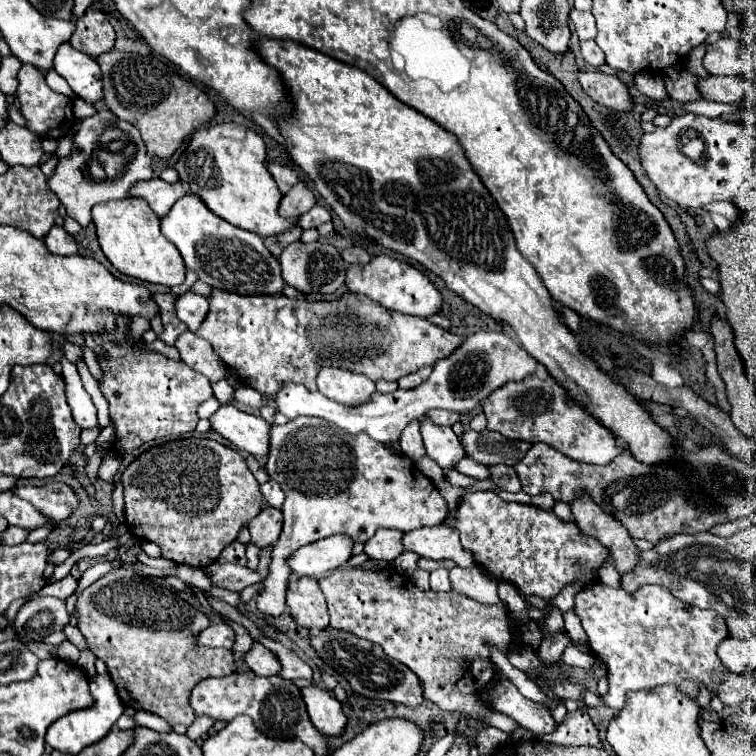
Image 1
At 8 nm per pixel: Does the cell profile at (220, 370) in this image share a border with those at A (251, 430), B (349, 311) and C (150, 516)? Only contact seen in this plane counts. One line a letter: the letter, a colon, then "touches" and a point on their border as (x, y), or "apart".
A: apart
B: touches (212, 349)
C: apart

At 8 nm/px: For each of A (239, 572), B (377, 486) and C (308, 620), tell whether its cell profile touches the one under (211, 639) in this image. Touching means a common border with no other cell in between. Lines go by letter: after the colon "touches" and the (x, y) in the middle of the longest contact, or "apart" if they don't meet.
A: apart
B: apart
C: apart

